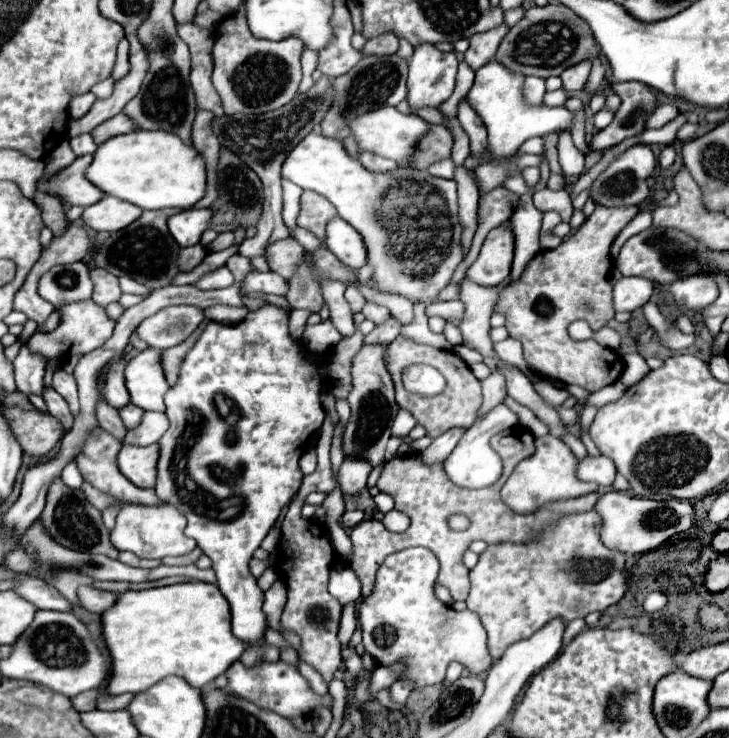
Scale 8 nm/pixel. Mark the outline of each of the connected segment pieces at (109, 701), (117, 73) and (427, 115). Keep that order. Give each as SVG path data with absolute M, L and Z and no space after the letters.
M100 694L96 700L98 710L122 710L130 704L134 696L132 694L120 694L120 696L110 696L110 694Z
M124 38L118 44L118 56L116 56L116 64L114 64L114 70L112 70L112 78L120 80L128 70L130 70L130 64L128 64L128 40Z
M424 108L424 110L420 110L420 112L416 112L420 118L424 118L428 124L444 124L446 126L446 118L444 118L444 114L440 112L440 110L436 110L436 108Z

